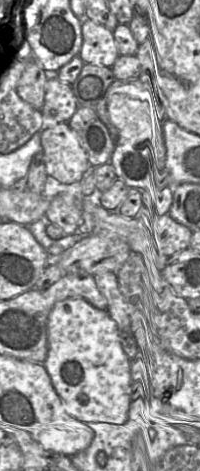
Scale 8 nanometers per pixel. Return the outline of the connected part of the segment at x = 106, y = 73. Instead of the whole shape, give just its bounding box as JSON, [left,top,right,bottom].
[71,64,118,140]

